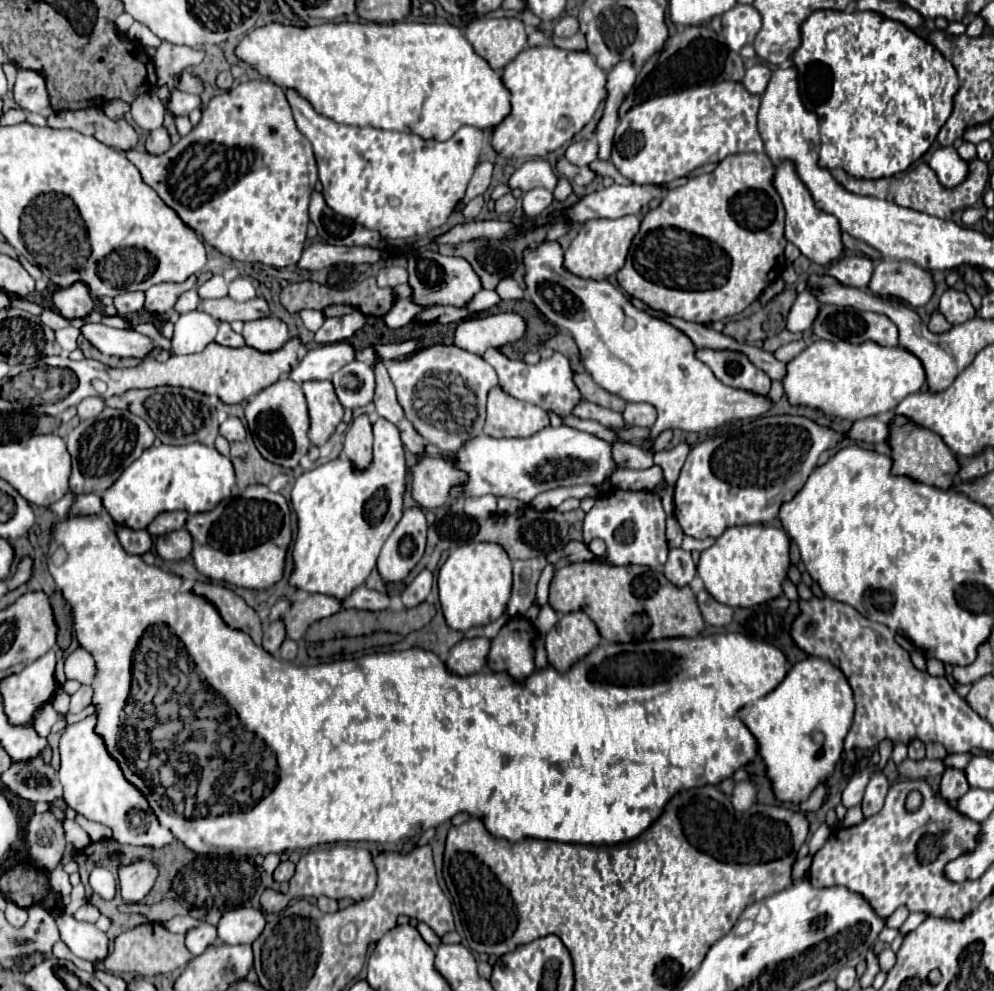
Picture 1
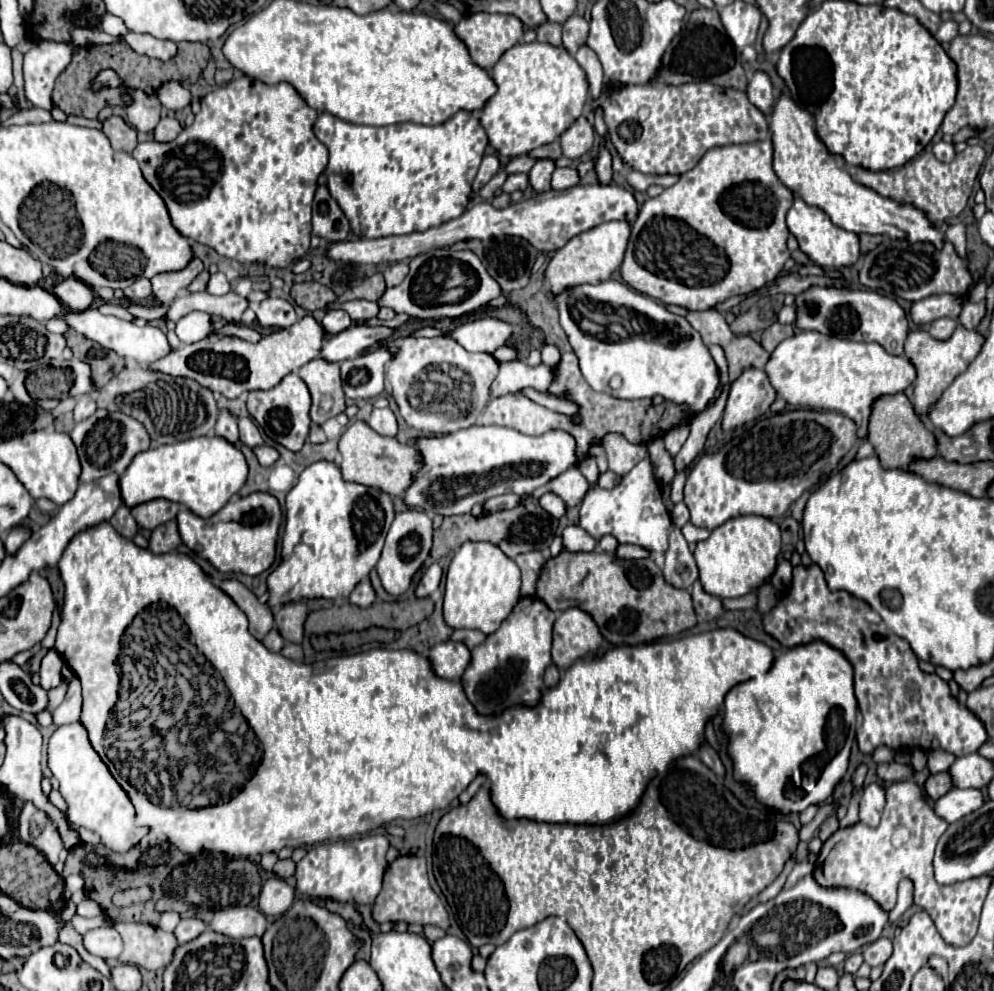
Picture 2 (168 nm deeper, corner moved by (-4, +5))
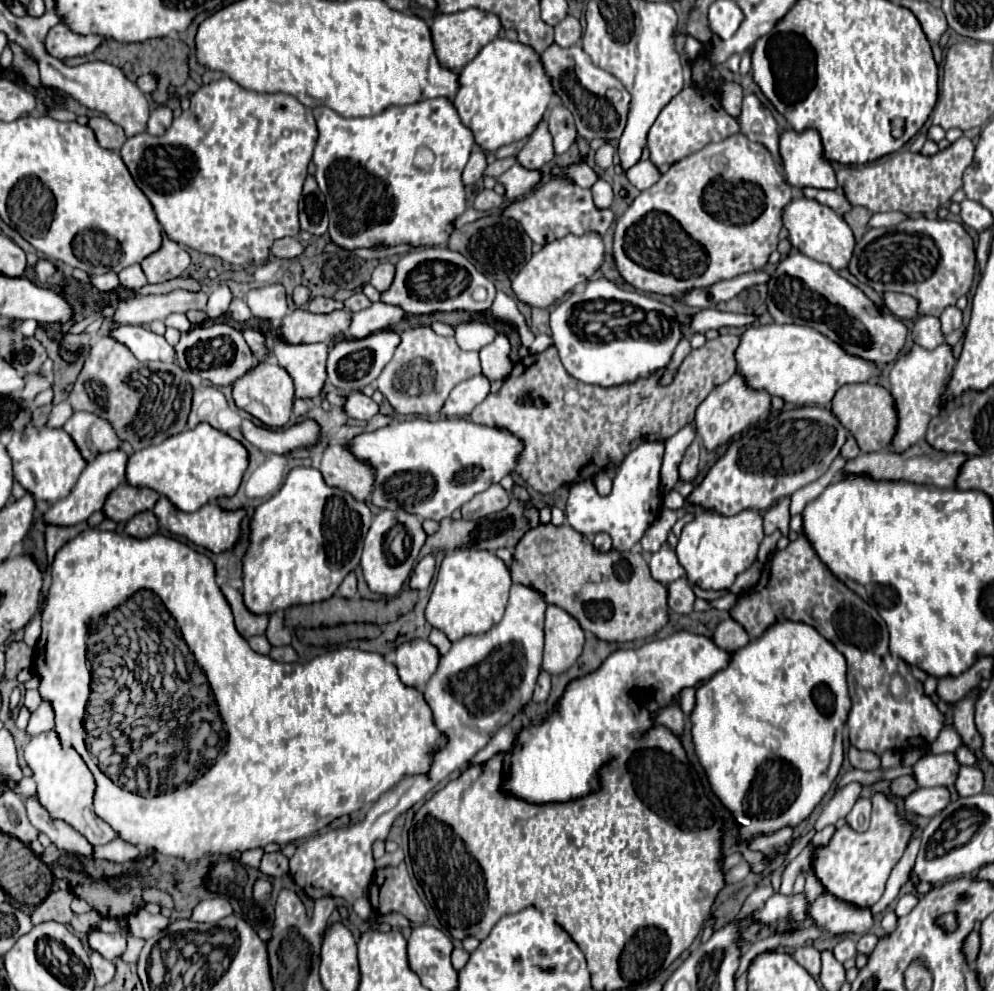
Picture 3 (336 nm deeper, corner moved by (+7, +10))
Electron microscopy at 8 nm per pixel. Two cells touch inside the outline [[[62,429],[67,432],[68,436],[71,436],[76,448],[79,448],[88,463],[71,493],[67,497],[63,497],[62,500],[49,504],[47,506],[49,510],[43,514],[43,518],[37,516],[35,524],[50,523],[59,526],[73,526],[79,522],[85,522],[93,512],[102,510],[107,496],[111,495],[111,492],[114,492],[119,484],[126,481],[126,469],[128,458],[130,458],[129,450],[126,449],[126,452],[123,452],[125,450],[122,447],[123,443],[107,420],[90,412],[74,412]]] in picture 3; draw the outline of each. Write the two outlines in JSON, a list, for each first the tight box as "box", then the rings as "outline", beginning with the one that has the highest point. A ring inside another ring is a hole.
[{"box":[62,412,123,460],"outline":[[[74,412],[62,427],[71,436],[84,459],[94,460],[102,452],[110,452],[123,446],[111,424],[90,412]]]},{"box":[35,447,130,526],"outline":[[[122,447],[114,451],[102,452],[102,455],[95,456],[94,460],[87,463],[86,468],[83,469],[83,473],[81,473],[71,493],[67,497],[63,497],[62,500],[49,504],[47,506],[49,510],[43,514],[43,518],[37,516],[35,524],[50,523],[59,526],[73,526],[88,520],[93,512],[102,510],[107,496],[111,495],[111,492],[114,492],[119,484],[123,484],[126,481],[126,469],[130,455],[129,450],[126,449],[126,452],[123,452],[124,450],[125,448]]]}]

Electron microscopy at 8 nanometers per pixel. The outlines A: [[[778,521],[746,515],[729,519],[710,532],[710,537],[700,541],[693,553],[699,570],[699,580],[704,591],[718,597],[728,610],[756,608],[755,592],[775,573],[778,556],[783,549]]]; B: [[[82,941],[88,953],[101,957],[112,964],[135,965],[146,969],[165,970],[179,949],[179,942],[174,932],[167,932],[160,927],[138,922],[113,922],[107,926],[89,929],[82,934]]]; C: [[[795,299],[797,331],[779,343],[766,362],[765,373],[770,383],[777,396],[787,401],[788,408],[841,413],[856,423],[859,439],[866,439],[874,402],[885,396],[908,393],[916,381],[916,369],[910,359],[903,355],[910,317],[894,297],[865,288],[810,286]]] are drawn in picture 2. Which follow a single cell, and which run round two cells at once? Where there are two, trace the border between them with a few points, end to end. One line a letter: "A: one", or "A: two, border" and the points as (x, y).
A: two, border (754, 592), (747, 592), (737, 597), (728, 597), (721, 600)
B: two, border (111, 923), (122, 941), (121, 953), (115, 962)
C: two, border (797, 330), (817, 330), (823, 334), (856, 341), (873, 341), (887, 352), (902, 355)

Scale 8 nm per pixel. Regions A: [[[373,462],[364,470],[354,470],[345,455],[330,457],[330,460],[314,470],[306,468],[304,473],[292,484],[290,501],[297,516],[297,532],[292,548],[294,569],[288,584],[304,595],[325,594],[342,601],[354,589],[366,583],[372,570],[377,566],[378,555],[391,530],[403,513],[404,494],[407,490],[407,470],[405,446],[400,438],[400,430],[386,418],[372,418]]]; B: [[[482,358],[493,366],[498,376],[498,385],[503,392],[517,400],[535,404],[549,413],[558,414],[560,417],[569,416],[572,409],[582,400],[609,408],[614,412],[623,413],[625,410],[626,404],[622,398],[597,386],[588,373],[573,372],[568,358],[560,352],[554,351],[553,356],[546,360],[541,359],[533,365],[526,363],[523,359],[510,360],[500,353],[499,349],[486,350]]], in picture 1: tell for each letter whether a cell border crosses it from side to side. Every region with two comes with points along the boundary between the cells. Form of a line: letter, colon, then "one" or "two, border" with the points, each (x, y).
A: one
B: two, border (573, 372), (573, 383), (583, 399)

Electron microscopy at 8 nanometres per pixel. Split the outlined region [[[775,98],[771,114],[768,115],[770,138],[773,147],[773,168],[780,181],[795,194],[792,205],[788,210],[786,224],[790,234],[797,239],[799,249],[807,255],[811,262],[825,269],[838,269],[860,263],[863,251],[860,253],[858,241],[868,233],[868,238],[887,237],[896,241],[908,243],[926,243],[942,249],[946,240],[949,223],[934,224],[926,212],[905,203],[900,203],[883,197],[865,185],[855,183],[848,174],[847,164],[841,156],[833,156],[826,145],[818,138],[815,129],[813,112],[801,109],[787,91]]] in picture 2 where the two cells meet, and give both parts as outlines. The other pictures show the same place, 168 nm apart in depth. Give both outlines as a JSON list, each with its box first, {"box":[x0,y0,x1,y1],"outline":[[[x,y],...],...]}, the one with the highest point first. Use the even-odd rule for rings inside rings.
[{"box":[768,91,949,249],"outline":[[[787,91],[775,98],[768,115],[773,147],[773,168],[780,181],[801,197],[808,205],[822,209],[834,225],[856,233],[859,237],[887,237],[908,243],[926,243],[942,249],[949,223],[934,224],[926,212],[905,203],[883,197],[865,185],[855,183],[848,174],[847,164],[841,156],[833,156],[818,138],[813,112],[801,109]]]},{"box":[786,195,863,269],"outline":[[[795,195],[788,210],[786,224],[790,234],[797,239],[799,249],[810,258],[811,262],[822,268],[838,269],[853,266],[860,263],[860,259],[862,259],[863,251],[860,253],[860,245],[858,245],[861,237],[856,233],[851,233],[846,229],[842,229],[842,227],[838,227],[838,225],[834,225],[822,209],[808,205],[798,195]]]}]

